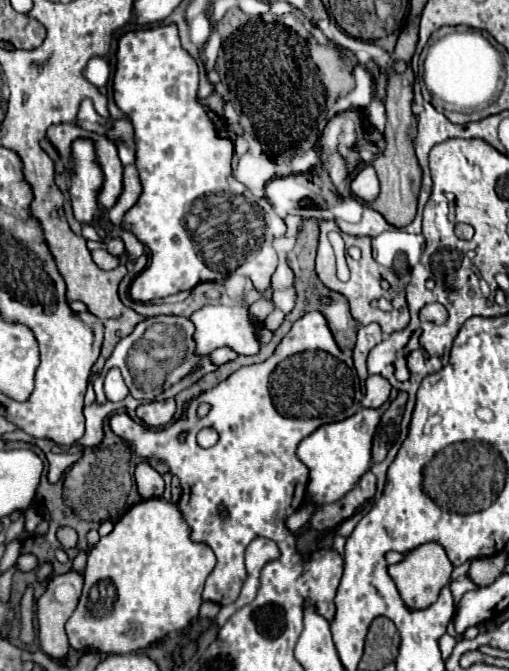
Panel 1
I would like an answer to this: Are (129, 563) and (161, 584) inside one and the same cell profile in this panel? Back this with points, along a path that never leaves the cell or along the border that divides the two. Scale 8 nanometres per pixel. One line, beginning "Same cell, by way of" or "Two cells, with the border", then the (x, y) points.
Same cell, by way of (139, 585)

